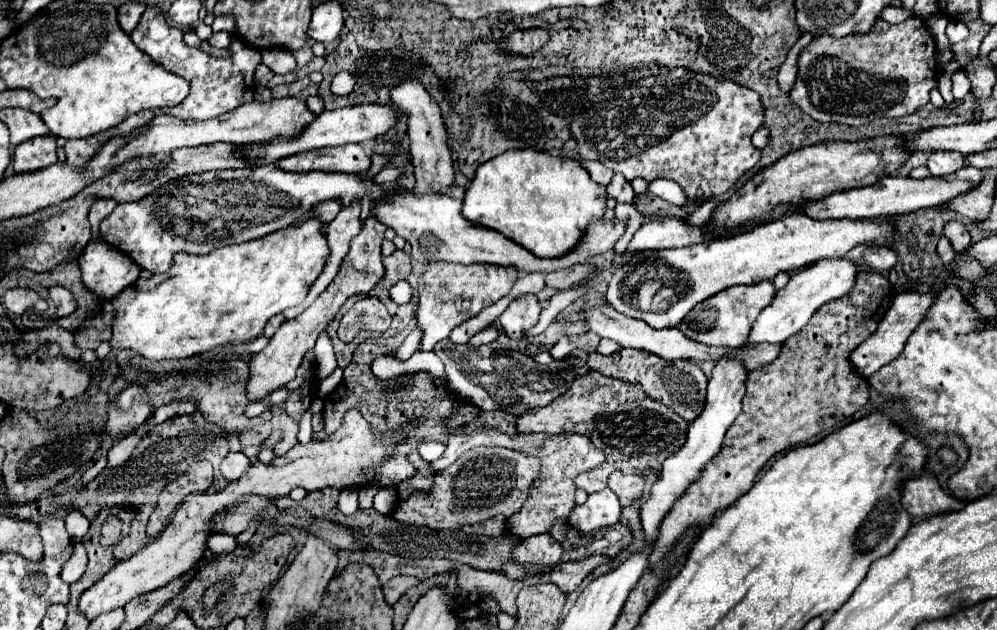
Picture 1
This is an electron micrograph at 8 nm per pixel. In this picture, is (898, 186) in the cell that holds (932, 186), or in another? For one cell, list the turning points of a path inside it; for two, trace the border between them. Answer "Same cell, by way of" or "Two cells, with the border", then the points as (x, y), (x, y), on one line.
Same cell, by way of (915, 187)

